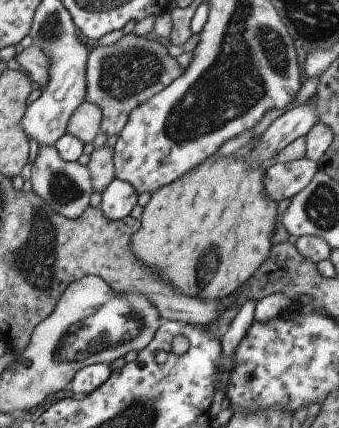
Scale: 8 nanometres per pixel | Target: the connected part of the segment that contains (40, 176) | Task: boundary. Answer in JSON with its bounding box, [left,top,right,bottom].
[30,144,93,219]

